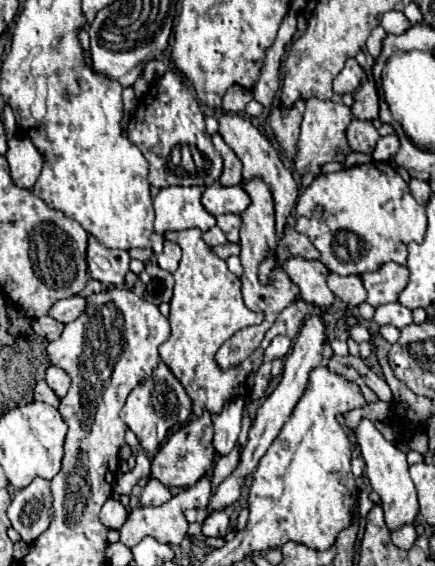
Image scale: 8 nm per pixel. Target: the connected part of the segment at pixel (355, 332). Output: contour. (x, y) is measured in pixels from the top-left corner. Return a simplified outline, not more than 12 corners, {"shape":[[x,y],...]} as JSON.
{"shape":[[361,325],[349,329],[357,343],[369,342],[371,334]]}

